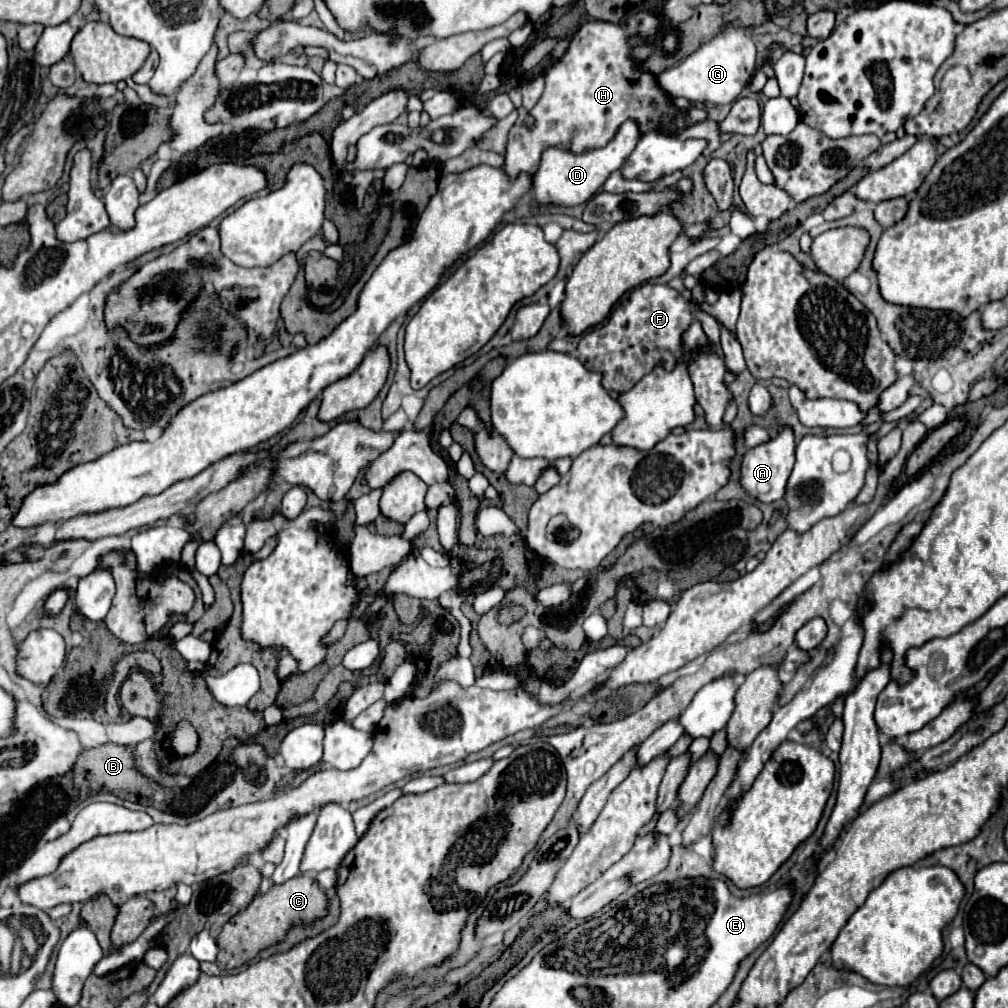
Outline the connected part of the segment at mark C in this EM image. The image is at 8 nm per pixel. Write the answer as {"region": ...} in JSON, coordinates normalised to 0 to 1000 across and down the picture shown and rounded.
{"region":[[[294,869],[278,879],[270,879],[262,889],[254,889],[242,905],[234,907],[226,917],[222,917],[222,923],[216,927],[216,958],[220,962],[240,958],[256,948],[256,944],[262,940],[282,933],[292,919],[304,919],[315,911],[321,911],[325,907],[325,895],[323,885],[308,869]]]}

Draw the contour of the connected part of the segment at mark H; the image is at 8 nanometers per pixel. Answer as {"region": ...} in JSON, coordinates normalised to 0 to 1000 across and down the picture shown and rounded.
{"region":[[[637,8],[629,14],[625,14],[619,24],[607,24],[597,20],[585,20],[575,26],[575,30],[565,40],[565,46],[562,54],[542,71],[542,87],[534,99],[534,103],[526,109],[526,115],[530,117],[530,125],[508,125],[504,135],[504,149],[502,149],[502,161],[500,171],[506,175],[506,179],[512,179],[512,175],[524,173],[528,175],[536,165],[536,155],[542,147],[558,147],[565,151],[581,151],[599,147],[607,135],[611,135],[611,127],[619,123],[619,119],[631,119],[635,133],[657,129],[657,123],[663,119],[667,121],[673,113],[671,103],[667,97],[663,97],[657,87],[651,81],[651,75],[637,69],[635,63],[627,63],[627,56],[623,56],[623,40],[629,36],[635,36],[637,40],[647,38],[647,44],[657,48],[659,52],[671,52],[671,32],[657,32],[661,30],[659,24],[655,24],[655,14],[651,8]]]}

